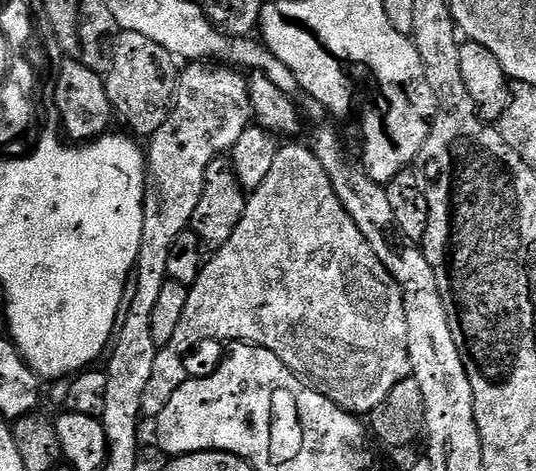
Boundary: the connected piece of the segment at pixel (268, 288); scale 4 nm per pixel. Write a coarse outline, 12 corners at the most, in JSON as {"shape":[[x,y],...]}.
{"shape":[[282,145],[189,287],[141,412],[204,338],[358,416],[410,377],[399,284]]}

